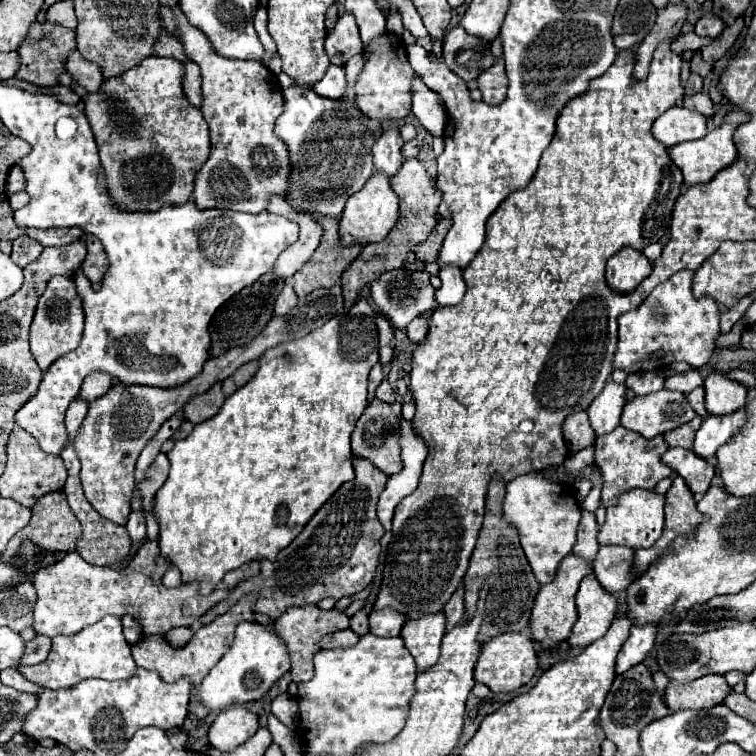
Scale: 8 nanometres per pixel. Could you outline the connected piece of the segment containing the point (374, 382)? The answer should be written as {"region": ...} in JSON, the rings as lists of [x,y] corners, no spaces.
{"region":[[[375,364],[375,368],[369,374],[369,400],[375,398],[375,388],[381,384],[381,380],[383,380],[383,366]]]}

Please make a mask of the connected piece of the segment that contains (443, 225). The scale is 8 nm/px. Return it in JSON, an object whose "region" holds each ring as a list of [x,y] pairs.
{"region":[[[441,218],[435,226],[435,230],[429,234],[429,238],[421,244],[415,246],[415,256],[417,260],[421,262],[435,262],[437,256],[439,256],[439,250],[441,250],[441,244],[443,244],[443,238],[447,234],[447,230],[451,228],[451,220],[447,218]]]}

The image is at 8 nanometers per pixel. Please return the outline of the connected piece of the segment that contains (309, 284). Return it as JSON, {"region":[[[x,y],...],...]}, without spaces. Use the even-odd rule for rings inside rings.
{"region":[[[313,214],[325,228],[325,234],[321,238],[319,248],[309,258],[309,262],[303,264],[303,268],[293,276],[295,282],[295,294],[299,298],[311,294],[317,288],[331,288],[341,280],[343,270],[355,260],[355,256],[361,254],[361,246],[341,246],[339,232],[337,232],[337,220]]]}

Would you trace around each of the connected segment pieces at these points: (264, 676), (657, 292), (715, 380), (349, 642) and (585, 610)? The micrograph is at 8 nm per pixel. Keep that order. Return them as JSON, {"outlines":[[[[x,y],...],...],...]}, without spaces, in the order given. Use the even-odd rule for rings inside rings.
{"outlines":[[[[241,622],[235,632],[235,640],[221,662],[207,674],[201,686],[195,688],[197,698],[205,708],[225,710],[231,706],[259,700],[291,666],[289,650],[273,628],[259,622]]],[[[681,270],[659,284],[635,310],[619,316],[619,342],[613,356],[613,368],[623,370],[625,374],[635,374],[659,370],[661,366],[679,360],[691,364],[691,368],[701,368],[709,362],[721,334],[720,310],[711,297],[695,300],[691,284],[693,272]]],[[[711,372],[705,378],[705,406],[709,414],[731,414],[745,404],[745,398],[747,388],[723,372]]],[[[345,628],[345,630],[339,630],[339,632],[331,634],[331,636],[323,636],[323,638],[321,638],[321,648],[353,646],[353,644],[357,644],[357,642],[359,642],[359,636],[357,636],[353,630]]],[[[587,574],[581,580],[581,588],[577,592],[577,606],[579,606],[579,618],[573,626],[569,644],[589,646],[609,630],[615,618],[617,598],[613,594],[607,594],[607,590],[599,586],[595,574]]]]}

